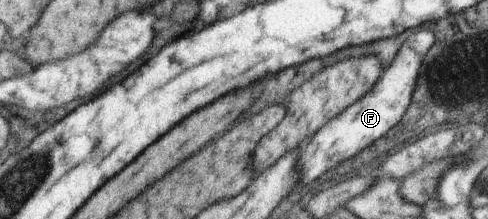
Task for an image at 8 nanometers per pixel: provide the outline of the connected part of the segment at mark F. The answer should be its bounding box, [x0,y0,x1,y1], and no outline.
[298,30,434,185]

